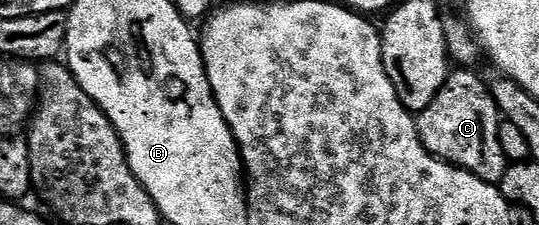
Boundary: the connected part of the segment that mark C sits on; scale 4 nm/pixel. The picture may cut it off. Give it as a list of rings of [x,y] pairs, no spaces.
[[[458,68],[446,77],[436,100],[416,118],[418,135],[432,157],[472,172],[485,182],[501,183],[507,168],[504,148],[500,148],[500,115],[489,85],[470,68]]]

